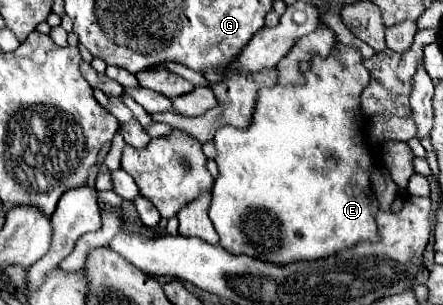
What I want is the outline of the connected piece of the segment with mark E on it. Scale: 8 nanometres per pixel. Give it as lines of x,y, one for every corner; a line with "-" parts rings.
335,41
329,57
313,55
305,83
263,85
257,95
253,119
247,129
223,125
215,133
219,177
213,185
209,217
219,233
219,245
235,255
247,255
275,265
295,261
317,261
333,257
363,241
377,243
379,229
375,215
379,201
371,189
371,171
375,160
369,147
365,121
359,121
361,93
367,87
369,71
363,65
359,49

